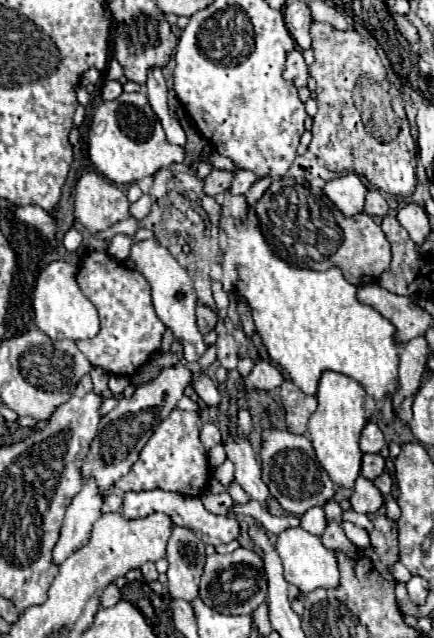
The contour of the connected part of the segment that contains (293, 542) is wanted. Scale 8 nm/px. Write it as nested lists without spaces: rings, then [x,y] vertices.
[[[288,528],[284,530],[280,536],[278,536],[278,542],[276,542],[276,552],[282,560],[282,566],[284,566],[284,578],[298,586],[300,592],[308,594],[316,588],[336,588],[340,584],[340,572],[338,572],[338,560],[336,560],[336,554],[334,550],[328,550],[318,536],[302,530],[302,528]]]

